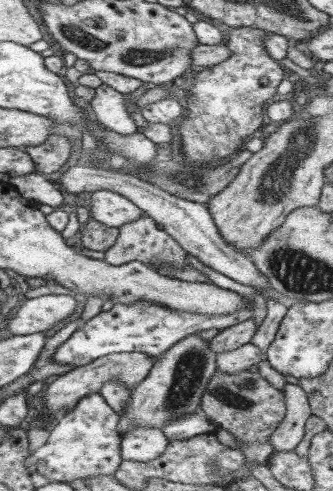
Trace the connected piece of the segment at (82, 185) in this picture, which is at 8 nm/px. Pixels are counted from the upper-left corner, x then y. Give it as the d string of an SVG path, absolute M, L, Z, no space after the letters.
M80 165L71 166L63 170L58 178L52 180L59 185L59 189L65 193L75 196L86 196L97 190L109 190L127 198L132 204L139 207L143 213L147 213L150 218L163 227L163 231L169 234L179 246L186 252L201 260L205 266L213 268L215 272L220 272L223 276L235 280L241 284L253 287L255 289L269 289L269 282L265 276L257 272L255 266L245 255L233 249L214 226L210 214L207 212L205 204L197 204L189 200L183 200L156 188L150 183L141 181L137 177L127 174L107 171L93 167L83 167Z

